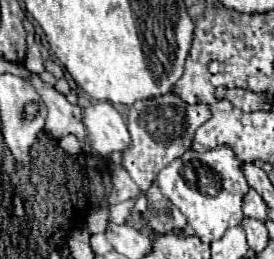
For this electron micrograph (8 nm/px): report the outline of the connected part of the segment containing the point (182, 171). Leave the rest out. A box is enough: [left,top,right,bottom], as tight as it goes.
[157,145,249,243]

